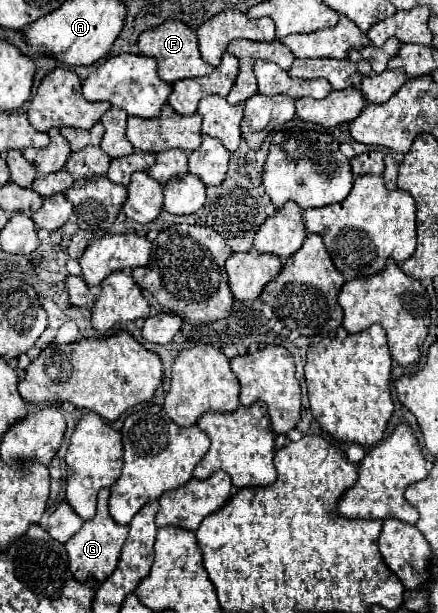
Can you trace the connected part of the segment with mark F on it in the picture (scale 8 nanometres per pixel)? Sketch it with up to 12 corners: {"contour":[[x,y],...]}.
{"contour":[[168,19],[140,33],[142,55],[166,83],[214,71],[196,33]]}

